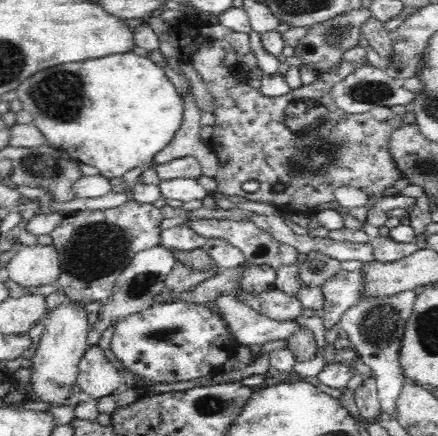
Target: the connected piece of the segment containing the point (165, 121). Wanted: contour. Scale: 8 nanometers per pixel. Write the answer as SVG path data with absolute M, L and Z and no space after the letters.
M133 52L109 54L102 58L85 60L84 62L69 62L64 65L51 66L50 68L38 71L21 82L16 88L17 98L21 100L24 110L30 112L31 124L37 126L44 135L46 143L50 146L65 151L67 156L78 160L80 163L90 164L98 170L99 175L108 179L122 177L129 170L142 167L154 160L154 156L160 152L173 138L183 120L183 100L164 74L164 69L157 66L150 58L138 56Z

